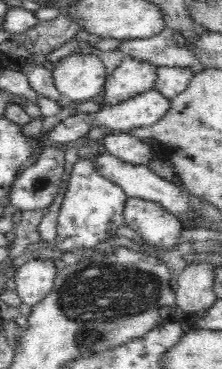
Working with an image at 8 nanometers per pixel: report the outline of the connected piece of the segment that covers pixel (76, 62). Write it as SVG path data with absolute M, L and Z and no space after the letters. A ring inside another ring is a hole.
M72 54L55 65L52 77L64 100L80 103L100 99L107 72L97 55Z

